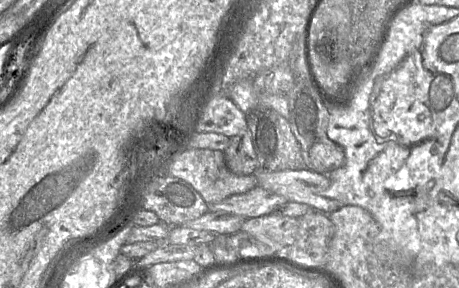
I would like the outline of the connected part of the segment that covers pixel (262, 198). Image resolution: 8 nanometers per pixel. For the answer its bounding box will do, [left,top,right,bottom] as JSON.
[208,185,285,219]

